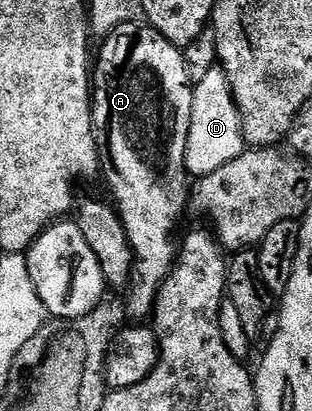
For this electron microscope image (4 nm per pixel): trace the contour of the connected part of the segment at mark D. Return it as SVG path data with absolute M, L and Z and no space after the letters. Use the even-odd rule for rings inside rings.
M215 68L193 86L191 128L187 136L185 167L194 179L202 178L215 172L215 168L223 168L223 164L231 164L231 160L245 153L246 149L247 143L241 131L241 117L233 102L229 81L223 71Z

